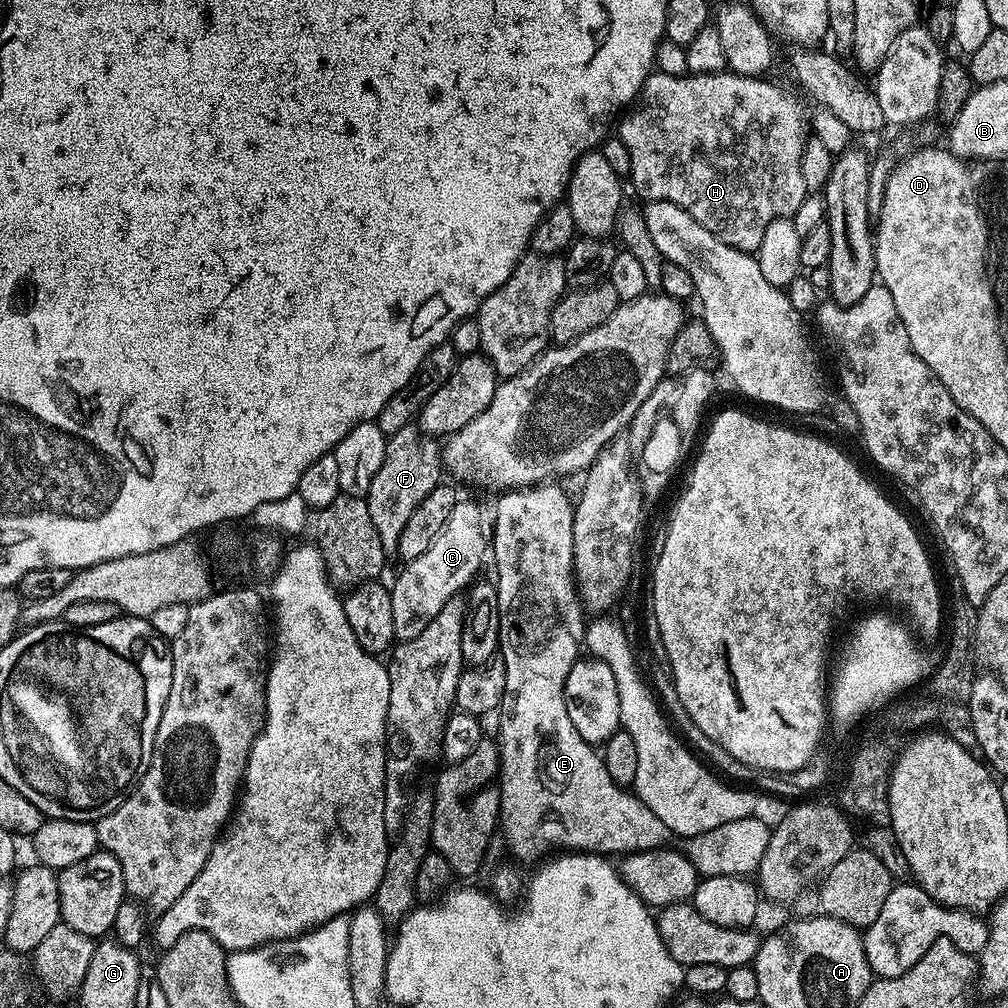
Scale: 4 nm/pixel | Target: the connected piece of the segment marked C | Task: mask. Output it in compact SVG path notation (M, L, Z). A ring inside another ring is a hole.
M457 499L448 524L442 526L430 550L426 550L426 554L421 554L419 558L407 561L403 565L404 569L397 574L396 581L390 584L396 640L412 640L422 634L438 610L442 610L450 598L461 595L477 579L476 571L484 556L486 560L489 548L490 524L487 519L484 521L483 510L472 500Z

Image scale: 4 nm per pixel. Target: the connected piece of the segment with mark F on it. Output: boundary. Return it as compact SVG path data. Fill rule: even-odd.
M416 426L403 428L388 437L386 458L382 458L382 466L378 474L374 474L374 482L370 482L366 497L374 530L378 530L385 553L399 553L399 538L410 514L418 510L418 502L422 502L422 498L426 498L426 494L430 494L441 480L442 448L433 437Z

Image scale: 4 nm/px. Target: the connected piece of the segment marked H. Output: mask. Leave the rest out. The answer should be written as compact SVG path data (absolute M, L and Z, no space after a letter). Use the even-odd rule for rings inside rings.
M656 70L640 89L640 95L628 114L629 116L620 124L618 135L622 142L626 142L626 150L630 150L630 168L632 170L630 183L636 187L637 194L642 198L641 201L665 200L674 202L674 206L682 206L682 210L686 210L690 214L690 218L694 218L702 226L706 226L706 230L710 230L710 234L714 234L722 242L734 246L739 252L755 253L759 243L762 242L762 234L766 230L766 226L776 219L792 218L798 208L802 206L805 197L809 195L806 185L802 183L802 150L804 143L810 139L809 117L804 117L803 106L786 89L771 84L768 78L740 76L737 72L727 70L705 76L687 74L674 77Z

